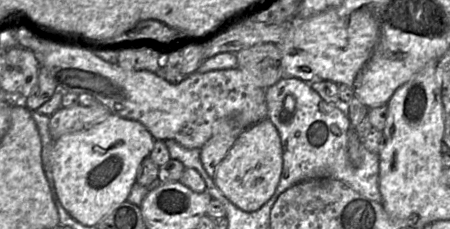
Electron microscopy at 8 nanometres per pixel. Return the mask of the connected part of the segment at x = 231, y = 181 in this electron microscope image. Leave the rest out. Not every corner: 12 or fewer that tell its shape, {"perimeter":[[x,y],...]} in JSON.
{"perimeter":[[266,118],[241,133],[214,183],[246,212],[275,193],[280,135]]}

